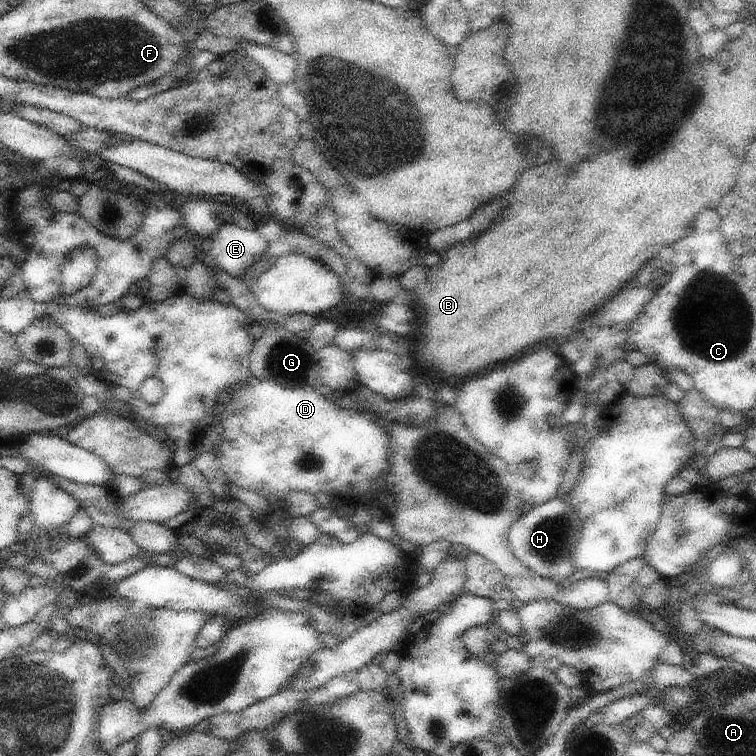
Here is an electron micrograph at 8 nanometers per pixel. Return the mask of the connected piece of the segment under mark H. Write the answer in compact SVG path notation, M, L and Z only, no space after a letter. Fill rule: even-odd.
M570 496L553 498L550 501L526 509L510 527L508 540L514 556L536 574L550 578L560 586L567 586L576 572L572 560L582 536L580 514L572 508Z

